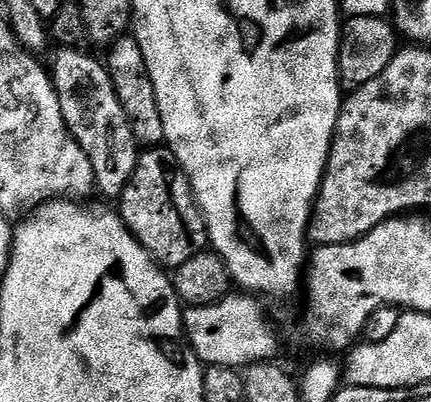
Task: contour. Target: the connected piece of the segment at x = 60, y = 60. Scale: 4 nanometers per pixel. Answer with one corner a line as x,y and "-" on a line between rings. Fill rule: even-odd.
58,47
56,51
57,53
53,56
53,68
51,64
53,89
57,91
59,106
63,110
63,118
67,122
69,132
77,139
79,146
83,146
87,158
91,158
91,170
95,174
96,191
102,192
105,196
113,196
113,198
120,197
137,165
139,145
137,139
131,134
131,128
123,114
123,108
119,106
115,86
109,77
108,67
102,61
100,64
95,57
81,52
85,50

